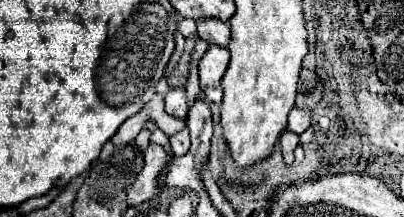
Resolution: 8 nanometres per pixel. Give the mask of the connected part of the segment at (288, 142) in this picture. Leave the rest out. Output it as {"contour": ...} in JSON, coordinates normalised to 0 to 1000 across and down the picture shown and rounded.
{"contour":[[[718,594],[698,604],[693,622],[693,677],[698,677],[698,714],[703,714],[703,751],[723,760],[728,742],[728,677],[738,668],[738,622],[728,622]]]}

